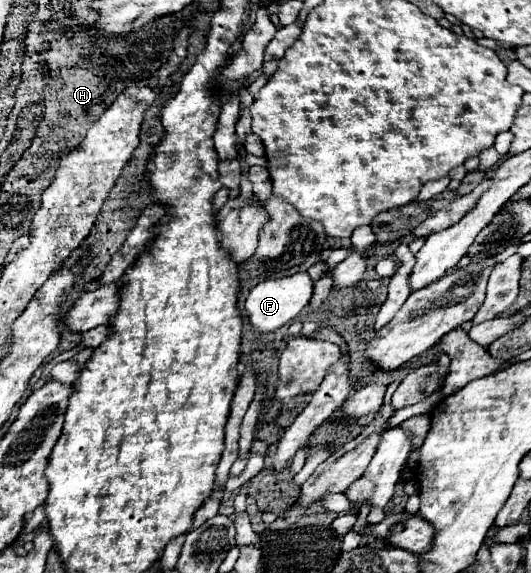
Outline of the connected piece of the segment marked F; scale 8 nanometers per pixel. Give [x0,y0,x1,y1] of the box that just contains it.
[244,273,312,333]

